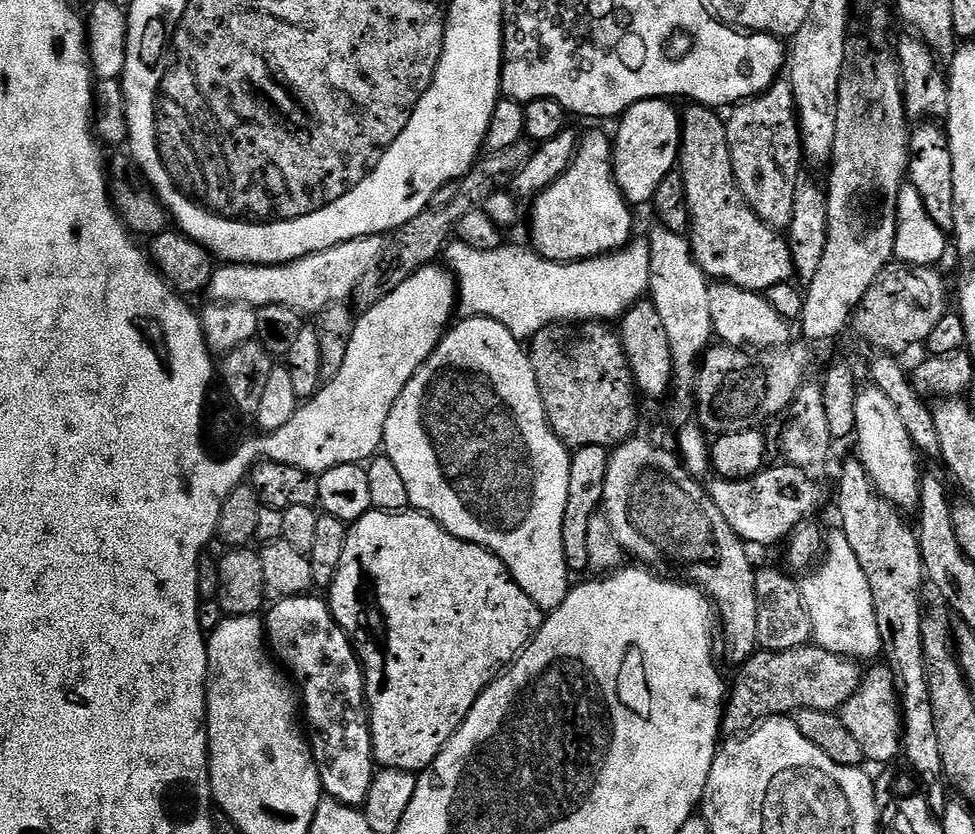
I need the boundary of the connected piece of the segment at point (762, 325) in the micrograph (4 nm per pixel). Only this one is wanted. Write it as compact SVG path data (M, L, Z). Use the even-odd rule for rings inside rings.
M723 282L709 283L708 289L710 290L710 318L712 319L712 331L717 341L730 344L734 348L747 348L749 350L782 348L785 344L789 343L789 321L784 320L782 314L778 314L778 310L774 310L774 306L770 306L767 295L751 292L745 288L739 288L733 284L725 284Z

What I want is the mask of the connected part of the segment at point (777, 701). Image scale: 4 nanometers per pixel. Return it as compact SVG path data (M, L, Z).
M819 646L785 652L757 650L737 672L724 706L722 728L728 734L747 734L771 716L788 716L802 710L836 712L858 690L862 679L857 661Z

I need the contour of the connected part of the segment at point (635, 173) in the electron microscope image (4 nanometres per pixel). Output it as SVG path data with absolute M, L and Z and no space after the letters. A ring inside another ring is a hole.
M667 99L640 100L630 106L619 117L620 124L614 131L612 142L612 172L616 175L616 185L629 205L651 205L662 178L677 167L680 155L679 111L671 108Z

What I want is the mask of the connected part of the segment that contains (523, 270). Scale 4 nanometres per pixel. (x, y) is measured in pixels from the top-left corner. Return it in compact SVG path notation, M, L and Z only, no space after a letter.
M644 238L633 239L624 248L609 252L606 256L575 262L547 260L539 252L529 250L527 247L526 249L508 247L502 246L498 250L470 250L470 246L452 242L446 249L446 260L448 256L446 267L456 277L458 304L462 312L464 308L465 317L485 316L488 320L506 326L506 330L510 330L510 334L518 338L531 338L544 328L559 325L559 320L615 321L648 292L650 250L647 239Z

